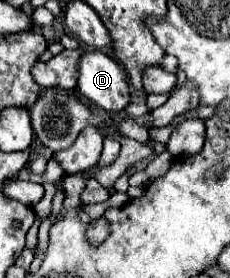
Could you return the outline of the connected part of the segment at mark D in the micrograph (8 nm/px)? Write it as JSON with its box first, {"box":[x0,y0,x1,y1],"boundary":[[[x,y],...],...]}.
{"box":[77,53,131,111],"boundary":[[[85,53],[79,63],[77,91],[105,111],[125,111],[131,103],[129,83],[119,63],[103,53]]]}

